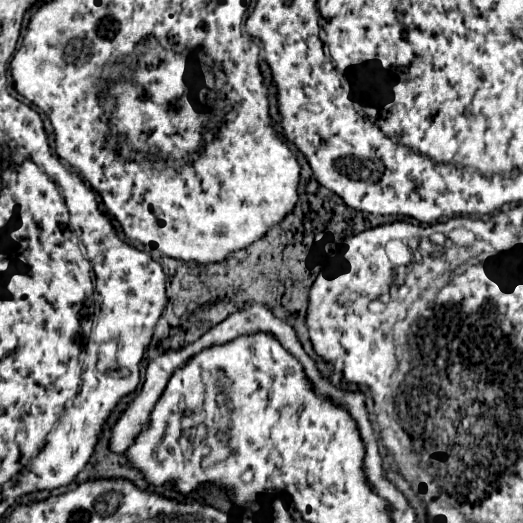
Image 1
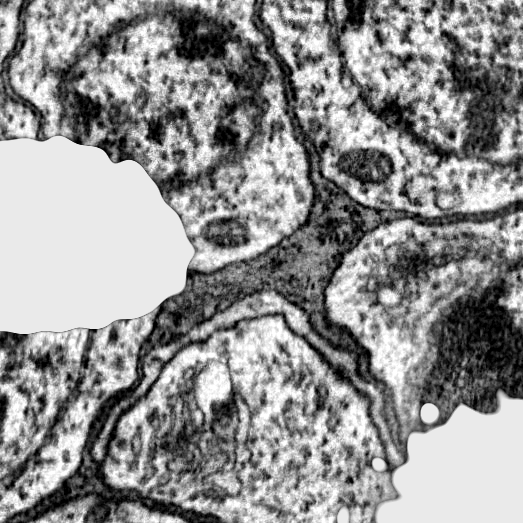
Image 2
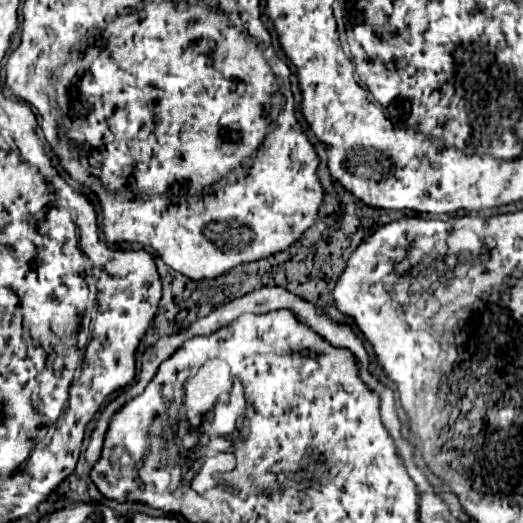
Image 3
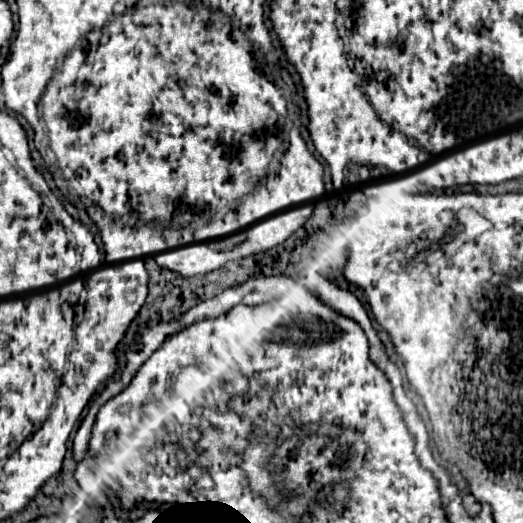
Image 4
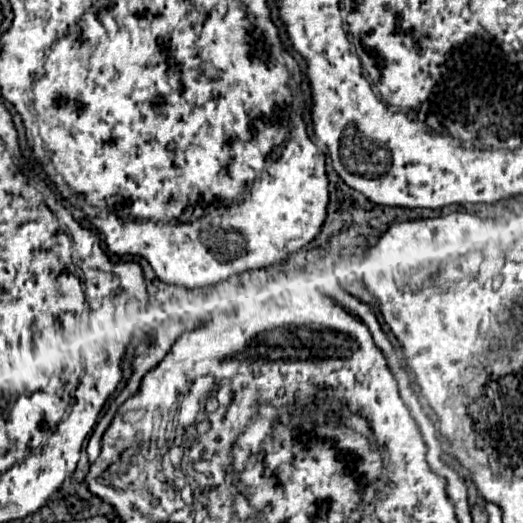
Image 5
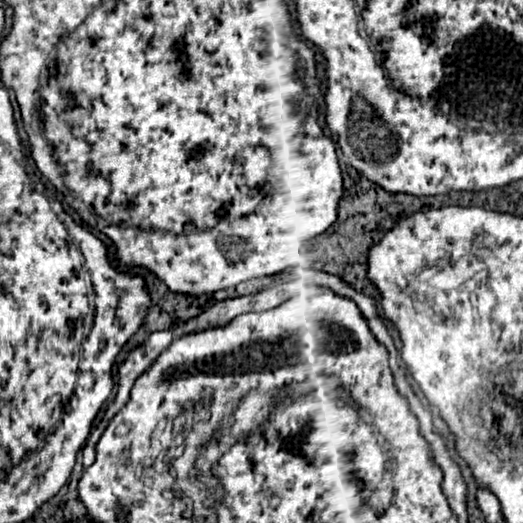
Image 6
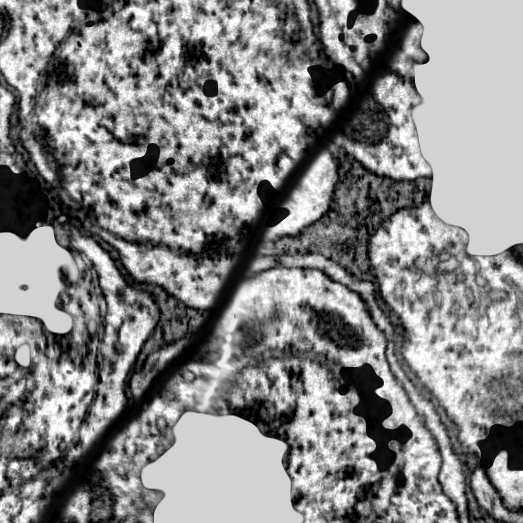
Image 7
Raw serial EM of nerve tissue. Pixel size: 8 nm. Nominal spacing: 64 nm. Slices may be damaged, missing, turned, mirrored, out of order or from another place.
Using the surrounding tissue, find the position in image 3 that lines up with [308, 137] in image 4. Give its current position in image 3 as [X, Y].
[310, 119]

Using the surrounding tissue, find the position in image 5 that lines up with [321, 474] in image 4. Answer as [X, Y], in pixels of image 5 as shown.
[324, 481]

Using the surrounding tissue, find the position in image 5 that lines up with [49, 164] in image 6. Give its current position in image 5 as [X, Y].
[41, 160]

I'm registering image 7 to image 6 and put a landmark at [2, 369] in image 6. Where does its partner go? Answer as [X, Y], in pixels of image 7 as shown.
[19, 382]

